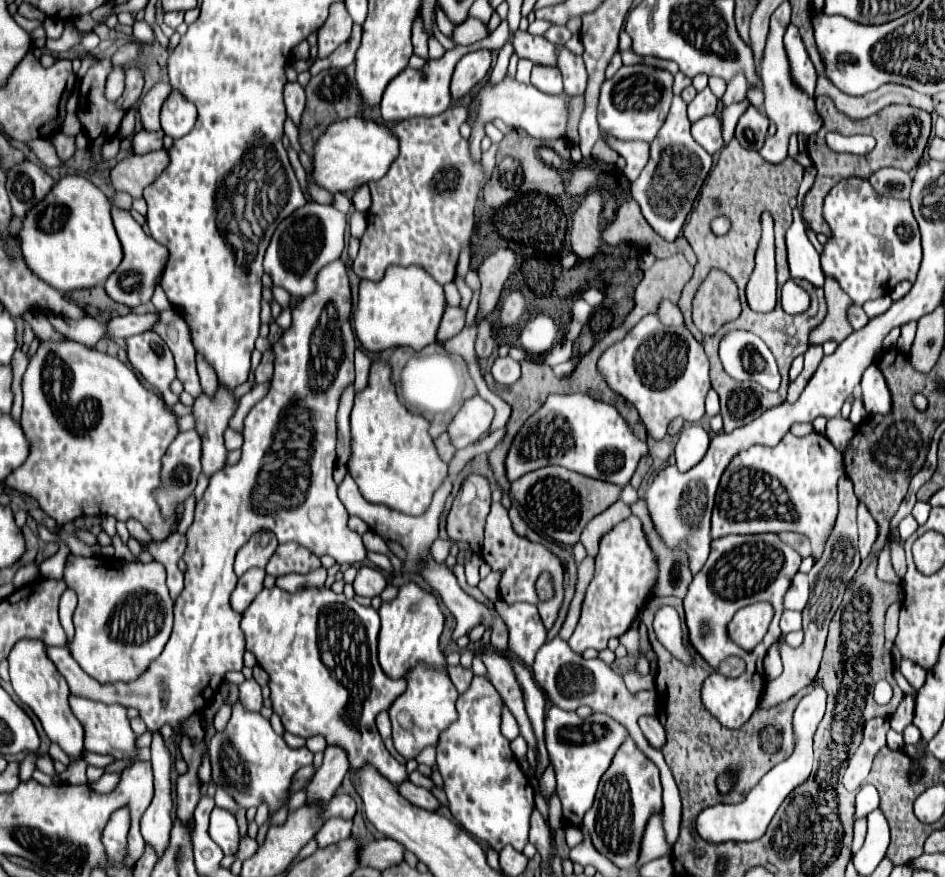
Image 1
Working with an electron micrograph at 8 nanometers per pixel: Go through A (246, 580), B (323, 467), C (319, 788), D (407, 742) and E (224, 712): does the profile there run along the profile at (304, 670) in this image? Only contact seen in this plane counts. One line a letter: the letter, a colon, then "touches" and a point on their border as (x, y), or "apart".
A: touches (252, 600)
B: touches (242, 633)
C: touches (344, 751)
D: touches (400, 694)
E: apart

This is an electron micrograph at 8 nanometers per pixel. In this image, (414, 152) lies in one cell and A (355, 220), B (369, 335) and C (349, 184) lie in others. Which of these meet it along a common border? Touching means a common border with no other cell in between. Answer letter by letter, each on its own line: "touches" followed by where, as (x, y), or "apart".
A: touches (366, 226)
B: touches (405, 266)
C: touches (393, 159)

